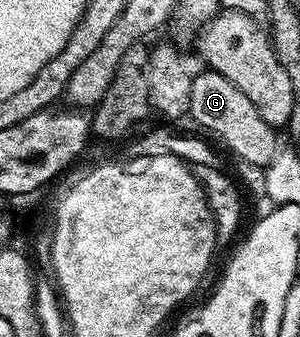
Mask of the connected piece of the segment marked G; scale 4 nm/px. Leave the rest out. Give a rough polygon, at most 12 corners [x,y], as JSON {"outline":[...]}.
{"outline":[[219,72],[193,74],[191,108],[203,129],[258,168],[278,131]]}

